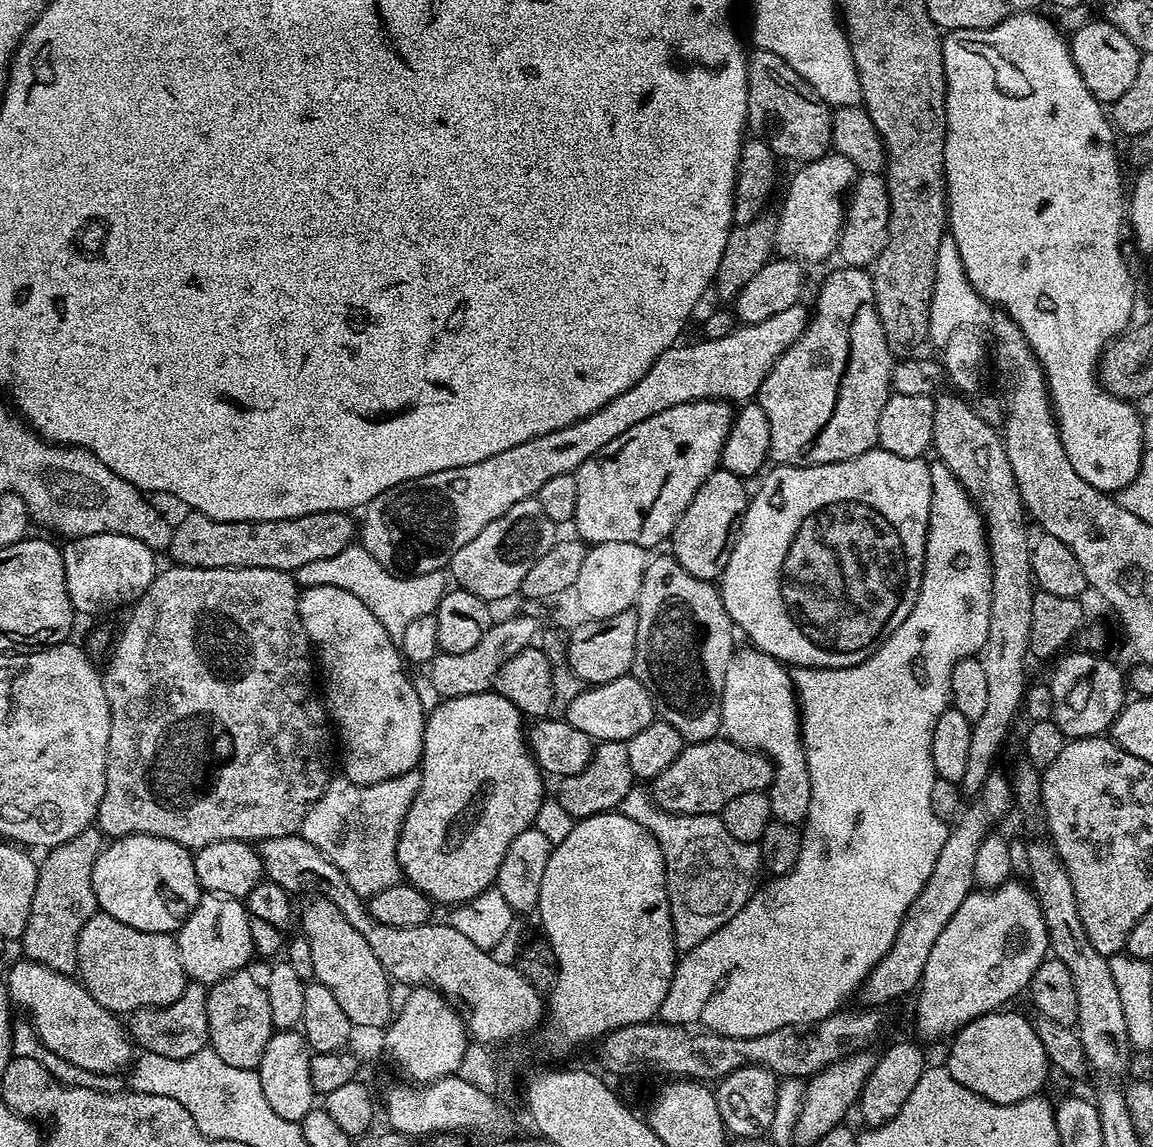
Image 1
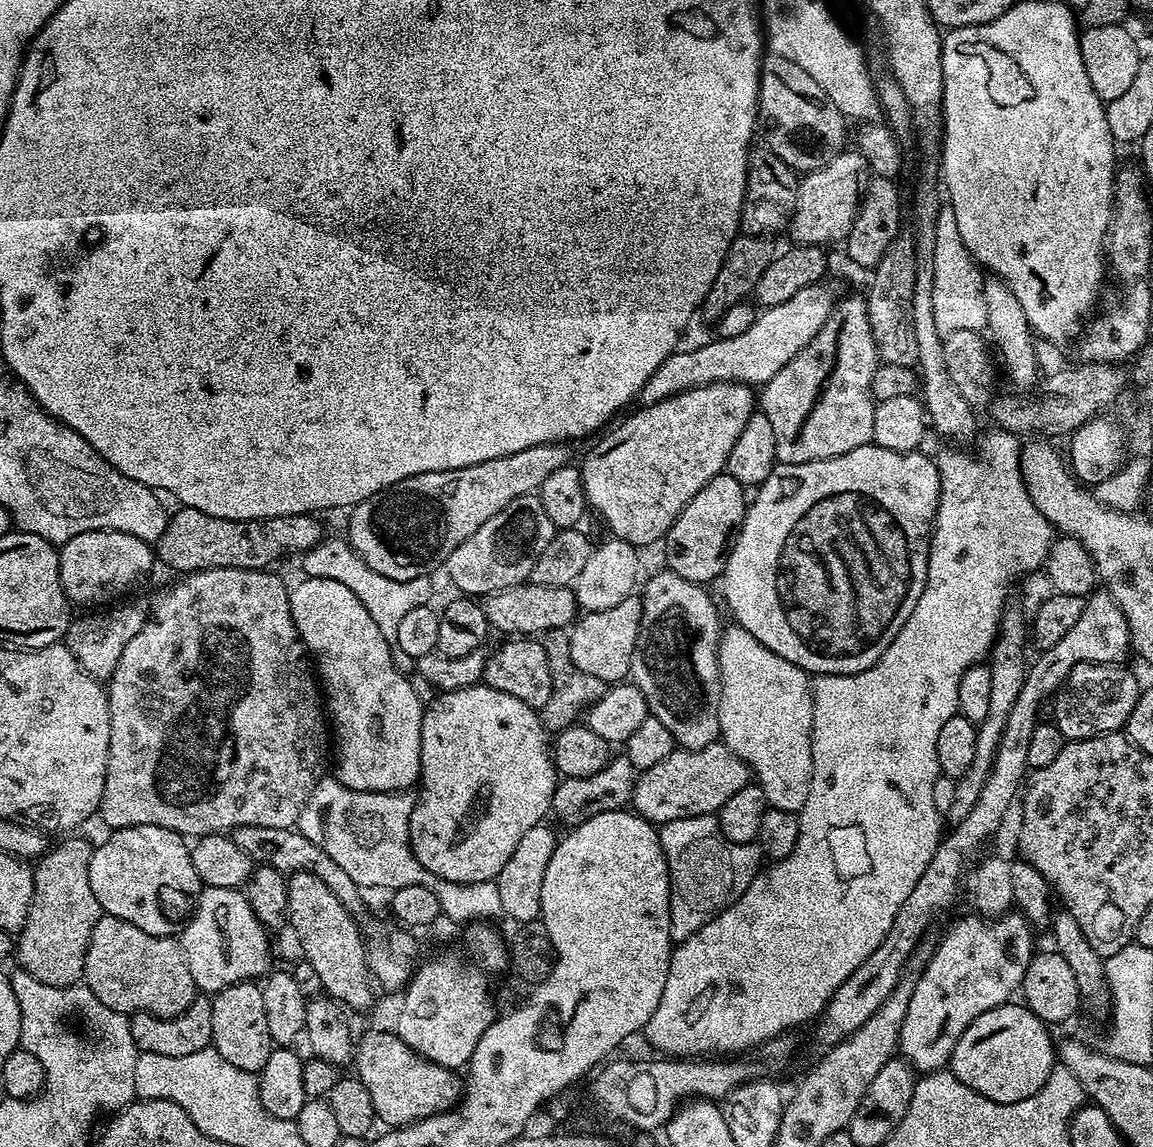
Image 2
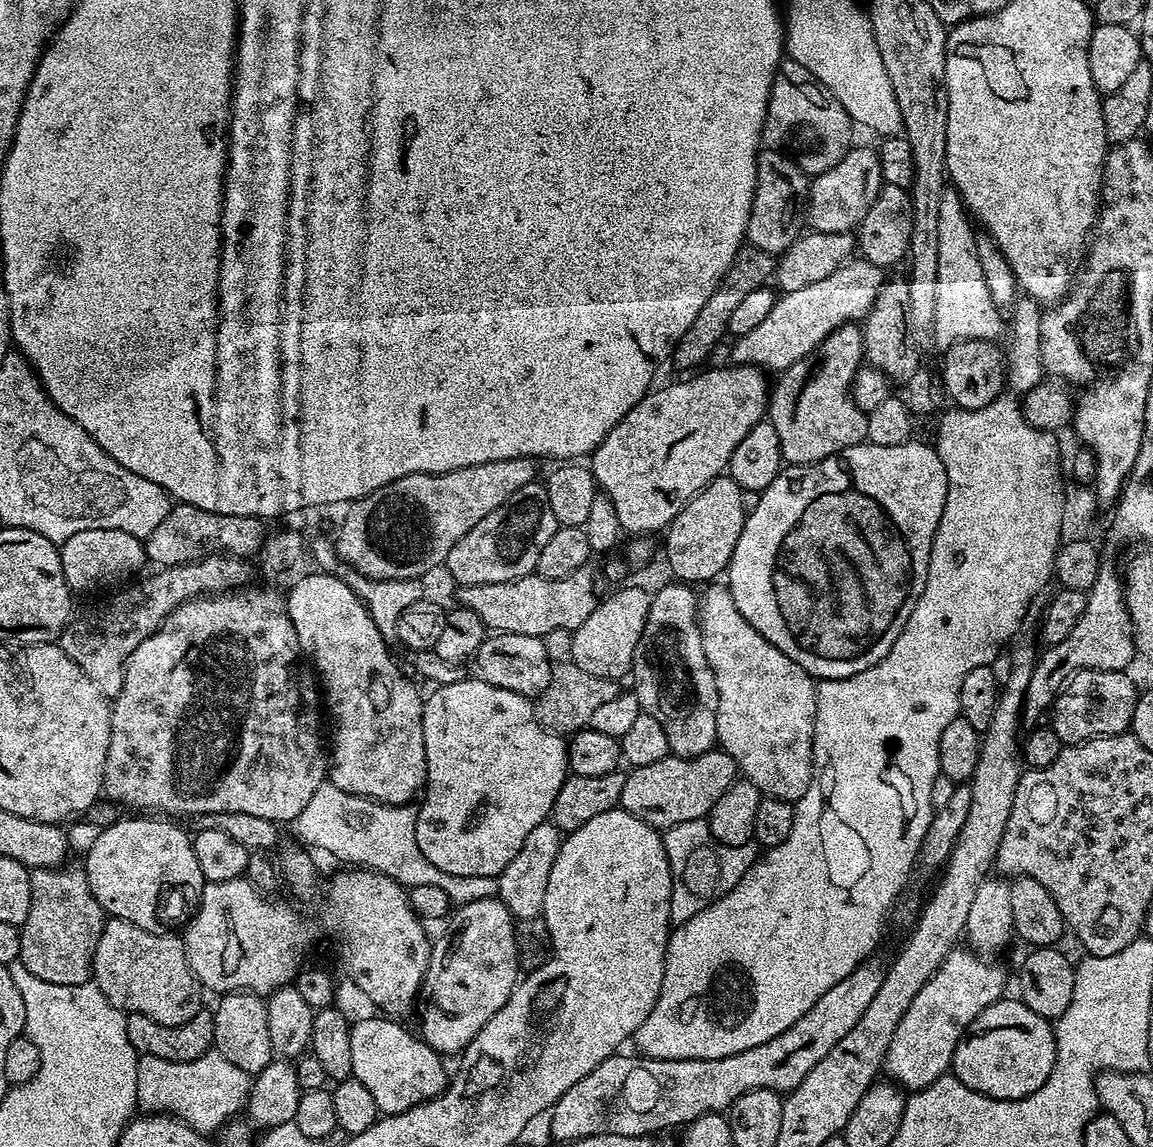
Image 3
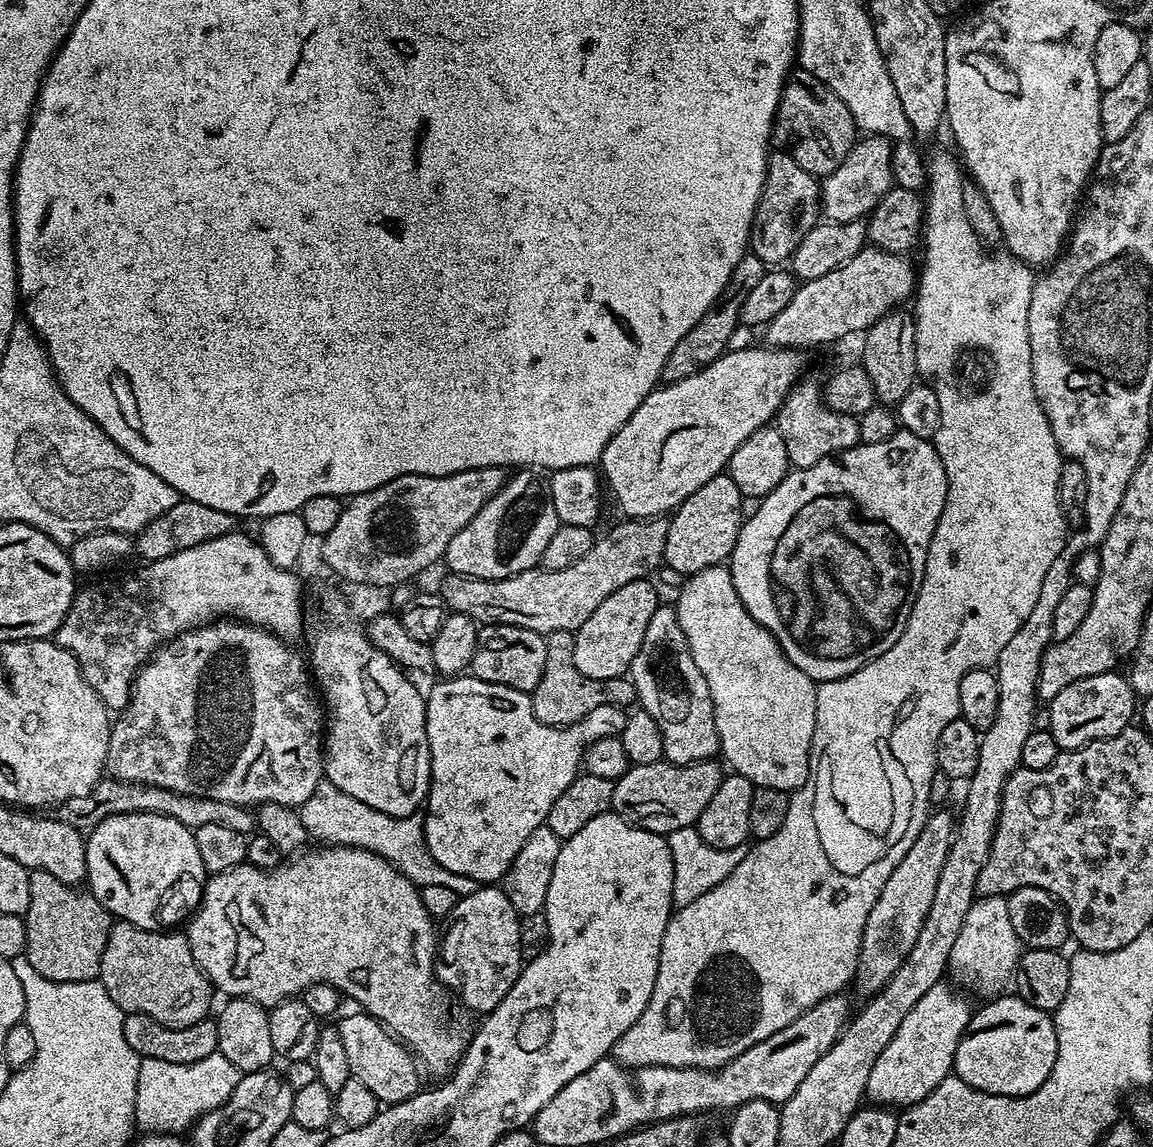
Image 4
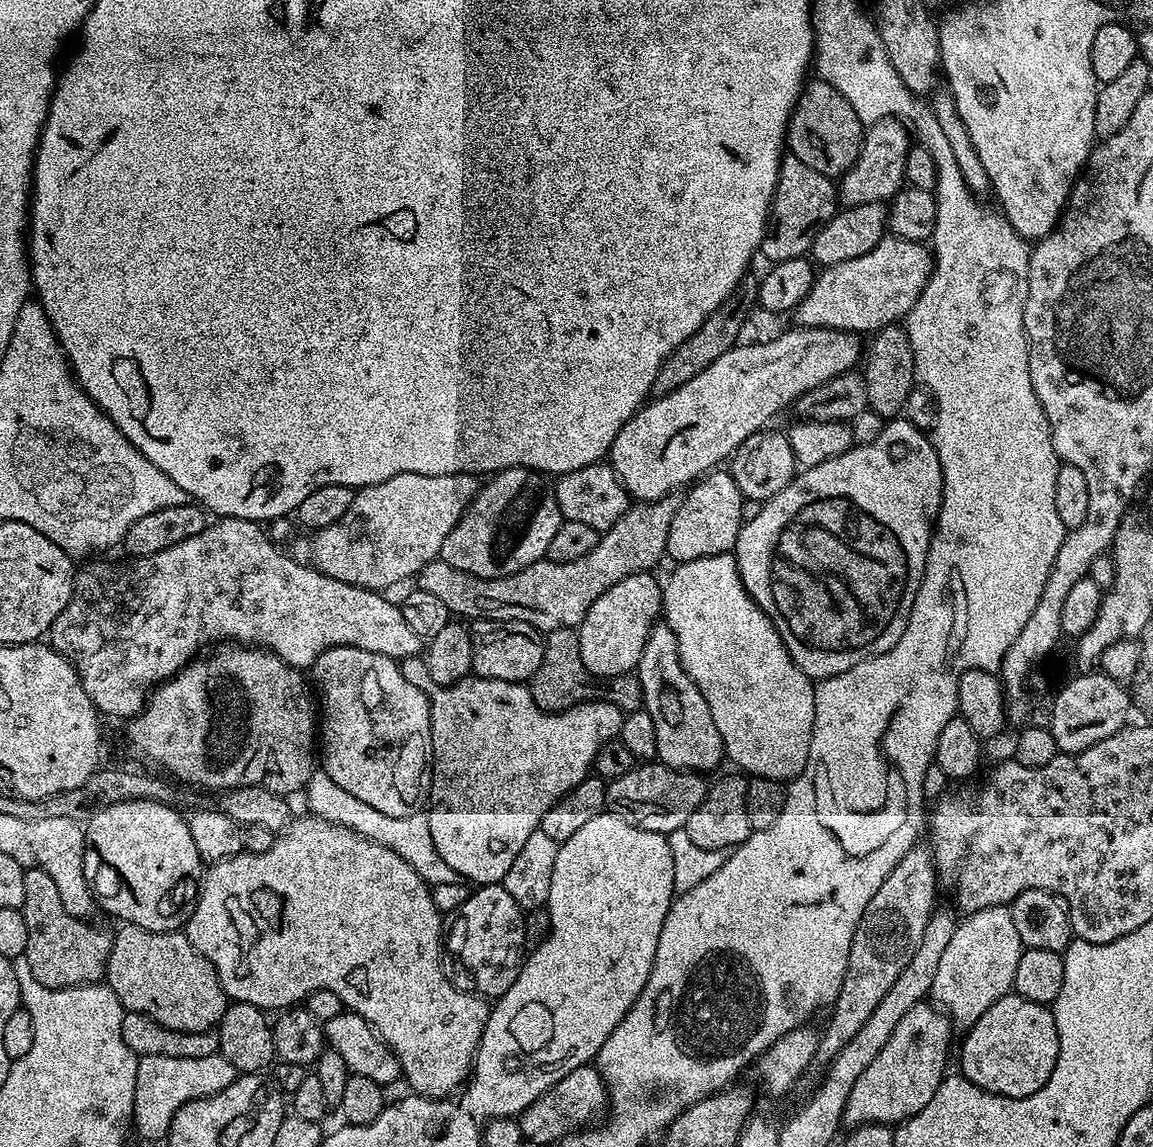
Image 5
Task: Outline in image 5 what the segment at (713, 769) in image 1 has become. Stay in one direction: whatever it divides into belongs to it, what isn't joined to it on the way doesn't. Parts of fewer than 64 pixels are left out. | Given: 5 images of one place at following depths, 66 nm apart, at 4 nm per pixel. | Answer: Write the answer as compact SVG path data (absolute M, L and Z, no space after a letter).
M640 762L622 778L607 781L605 809L618 818L626 818L634 826L651 832L678 832L702 806L710 787L709 781L699 772L680 772L659 762Z

